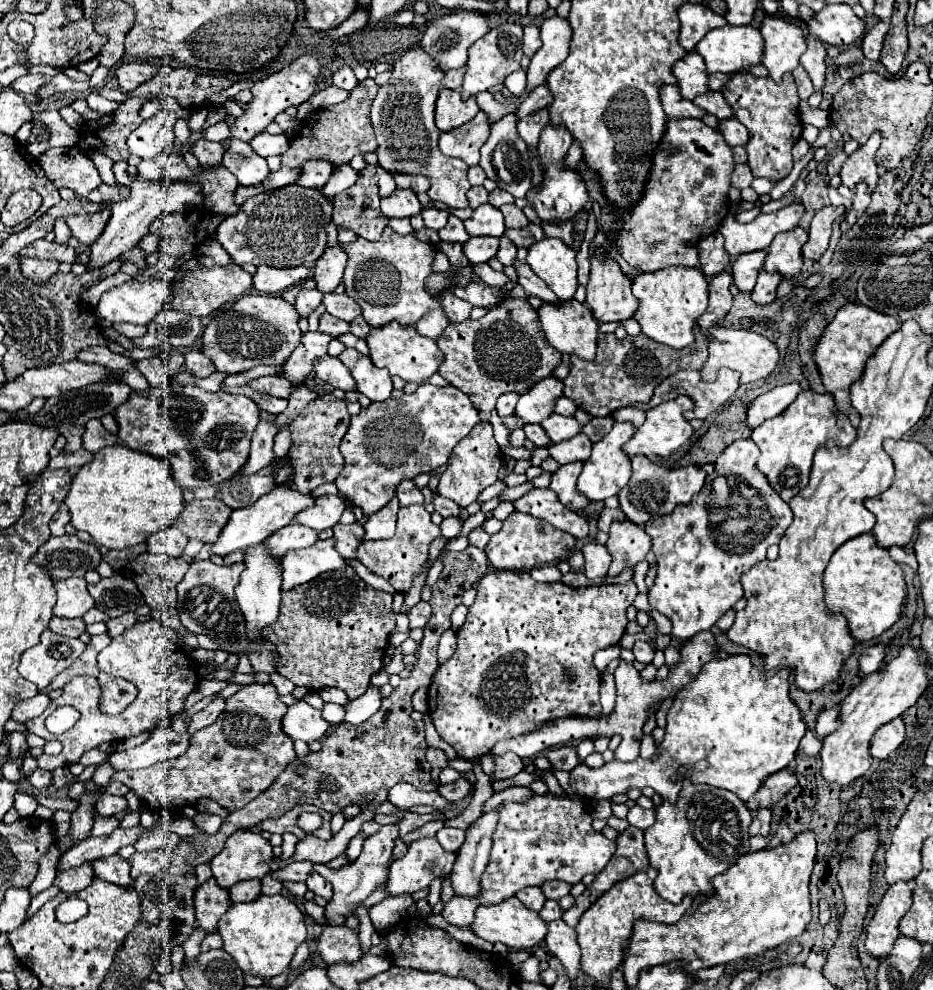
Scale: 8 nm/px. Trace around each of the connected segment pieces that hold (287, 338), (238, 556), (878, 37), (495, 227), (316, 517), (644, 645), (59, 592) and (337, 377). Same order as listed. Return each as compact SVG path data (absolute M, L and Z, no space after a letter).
M248 294L234 302L234 306L206 326L202 334L202 352L212 360L216 372L238 374L254 366L284 364L294 348L300 344L302 332L298 326L298 310L280 296Z
M237 550L226 556L211 555L210 560L218 565L232 565L238 562L243 562L245 550Z
M878 22L876 26L872 26L872 28L866 32L864 42L862 42L862 50L864 50L864 56L866 56L868 60L874 60L874 62L880 60L882 46L884 46L884 38L886 38L888 28L890 28L888 22Z
M482 204L476 208L472 218L464 220L464 226L470 236L502 236L506 230L502 212L492 204Z
M324 494L322 500L318 500L318 504L314 508L306 508L306 512L300 512L296 516L296 522L322 532L326 528L334 528L340 520L340 514L344 512L344 502L334 496L334 494Z
M638 640L638 642L634 644L632 652L634 652L634 656L636 656L638 662L642 662L642 664L650 664L650 662L652 662L654 648L652 648L650 642L642 642L642 640Z
M66 578L66 580L56 580L56 596L58 602L54 606L54 616L60 618L82 618L90 608L94 608L94 598L86 590L86 580L84 578Z
M324 356L322 360L318 360L314 372L320 380L324 380L326 384L332 384L338 390L344 390L344 392L356 390L356 384L354 384L348 368L338 358Z

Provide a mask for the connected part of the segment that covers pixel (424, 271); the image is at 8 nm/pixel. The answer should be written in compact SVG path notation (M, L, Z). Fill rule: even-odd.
M386 226L378 242L356 238L356 242L344 246L344 252L348 254L348 266L344 272L346 294L362 306L362 316L372 328L382 328L390 322L414 326L426 312L442 310L438 294L430 294L426 290L426 280L434 274L432 262L438 252L432 244L424 244L412 234L400 236ZM380 300L394 302L382 304Z

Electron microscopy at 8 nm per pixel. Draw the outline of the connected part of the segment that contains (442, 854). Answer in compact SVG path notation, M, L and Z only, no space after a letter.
M422 838L408 846L404 858L394 860L386 892L390 898L414 894L432 884L438 876L446 876L454 864L454 852L444 850L436 838Z

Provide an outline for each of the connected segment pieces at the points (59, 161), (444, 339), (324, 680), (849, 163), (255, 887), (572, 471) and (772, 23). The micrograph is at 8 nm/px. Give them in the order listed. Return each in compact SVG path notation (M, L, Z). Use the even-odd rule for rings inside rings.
M76 146L50 148L38 158L38 162L54 186L70 188L82 198L102 184L94 162Z
M508 300L488 310L480 320L448 324L436 342L444 352L438 374L460 388L474 408L486 414L494 410L498 396L504 392L524 394L536 382L552 376L562 358L544 338L538 312L526 300Z
M352 566L340 572L326 572L310 584L300 584L294 590L282 592L282 608L278 620L266 628L266 640L270 640L280 652L278 674L292 680L296 686L306 686L316 692L322 686L334 686L348 694L350 700L362 696L370 684L370 678L382 670L382 658L388 646L388 636L396 626L396 612L392 610L392 594L374 590L360 580Z
M874 132L866 144L862 144L854 154L848 156L848 160L842 166L840 178L842 184L850 190L856 190L858 182L866 182L870 192L876 188L878 182L878 166L874 162L874 154L882 142L882 134Z
M244 880L244 882L234 884L234 888L230 888L232 904L252 902L258 896L260 896L260 880Z
M572 462L572 464L560 466L552 474L552 484L550 484L550 490L554 490L558 494L560 502L574 512L580 512L590 504L590 500L576 488L580 470L582 470L582 462Z
M766 16L760 24L760 32L766 40L766 56L762 64L768 68L772 80L782 84L782 76L790 74L806 52L806 40L800 26L788 24L778 16Z

